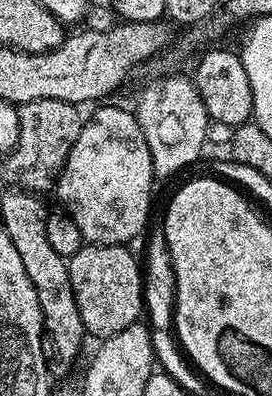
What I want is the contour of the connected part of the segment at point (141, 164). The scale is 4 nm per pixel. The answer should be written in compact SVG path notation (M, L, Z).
M98 106L91 116L83 123L80 130L80 138L76 138L76 142L72 146L72 150L66 159L66 165L62 167L62 172L58 176L56 185L56 193L58 192L58 200L61 207L72 218L72 222L76 222L76 226L80 226L80 234L83 241L87 244L124 244L129 245L130 240L134 240L146 228L146 219L150 216L150 191L156 184L156 177L153 172L152 156L149 154L148 144L144 138L144 131L141 129L135 113L129 108L102 108L106 106Z

